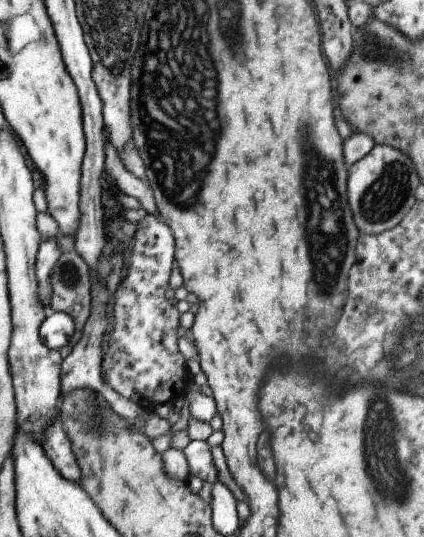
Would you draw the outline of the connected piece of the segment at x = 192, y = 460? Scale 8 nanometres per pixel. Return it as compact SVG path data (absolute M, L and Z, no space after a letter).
M190 440L183 452L190 468L190 477L196 475L204 482L215 484L219 481L218 470L214 466L210 449L208 442L204 440Z

